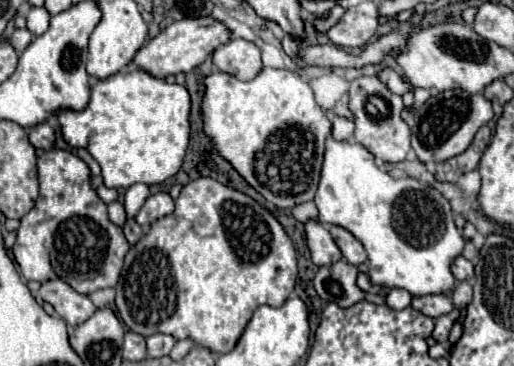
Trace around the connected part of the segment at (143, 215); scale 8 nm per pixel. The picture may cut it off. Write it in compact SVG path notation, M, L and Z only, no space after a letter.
M160 191L160 193L154 193L146 199L146 203L142 205L142 209L138 211L138 215L134 219L138 225L148 227L152 221L156 221L156 219L160 219L172 211L174 211L174 201L170 199L168 193Z

